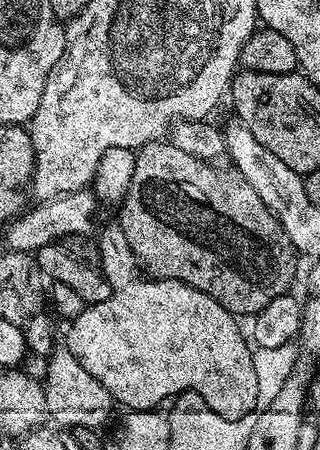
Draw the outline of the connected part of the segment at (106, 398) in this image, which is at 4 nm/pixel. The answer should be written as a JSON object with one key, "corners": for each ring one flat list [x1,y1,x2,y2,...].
{"corners":[[60,345,47,356,48,368,42,374,42,386,46,397,46,409,50,419,60,429,69,429,76,425,103,428,103,423,112,415,114,400,112,394,68,352,67,346]]}

